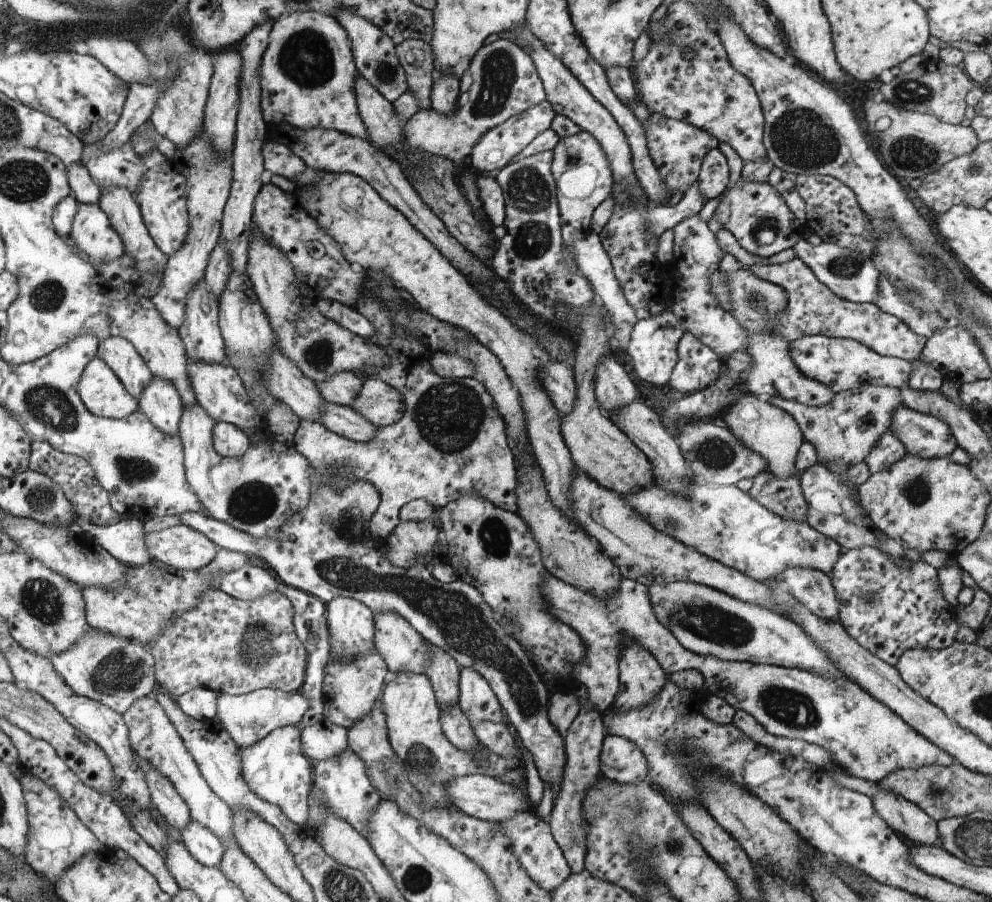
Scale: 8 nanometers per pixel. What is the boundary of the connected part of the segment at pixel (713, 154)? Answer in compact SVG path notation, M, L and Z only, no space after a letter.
M718 147L712 149L701 164L698 184L707 200L712 200L728 189L728 162Z

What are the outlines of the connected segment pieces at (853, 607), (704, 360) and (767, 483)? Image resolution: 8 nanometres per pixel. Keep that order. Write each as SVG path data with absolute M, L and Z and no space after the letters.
M865 546L857 549L847 549L844 554L835 562L833 569L831 570L831 581L835 588L838 602L839 602L839 620L841 621L844 630L856 641L861 644L866 650L869 650L872 654L875 654L879 659L884 662L895 666L901 654L908 649L921 648L921 649L943 649L949 647L954 641L957 635L957 629L960 627L957 621L956 613L957 609L953 608L951 604L946 600L941 588L939 587L939 578L937 570L925 561L914 561L909 567L904 565L897 565L888 553L881 551L878 547Z
M684 333L678 342L677 361L669 385L687 394L712 385L724 370L723 359L693 334Z
M764 470L755 476L753 485L747 493L783 519L807 522L809 506L798 476L782 480Z

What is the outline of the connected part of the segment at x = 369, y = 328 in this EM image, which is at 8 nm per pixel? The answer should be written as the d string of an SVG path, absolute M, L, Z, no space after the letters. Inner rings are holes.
M326 299L316 300L315 305L326 318L333 319L340 326L353 331L354 334L363 337L365 340L374 334L373 323L369 319L364 318L353 307L349 307L338 301Z

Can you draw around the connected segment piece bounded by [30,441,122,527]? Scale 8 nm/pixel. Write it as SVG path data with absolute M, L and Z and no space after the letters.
M34 441L30 453L30 470L49 476L64 491L74 506L73 512L82 518L88 518L92 524L106 527L122 519L109 502L108 491L98 482L94 466L85 458L69 455L58 450L46 441Z

